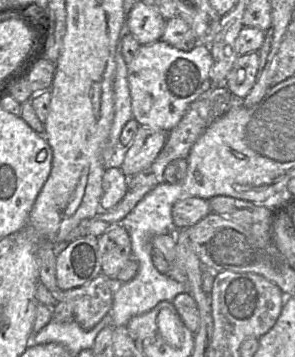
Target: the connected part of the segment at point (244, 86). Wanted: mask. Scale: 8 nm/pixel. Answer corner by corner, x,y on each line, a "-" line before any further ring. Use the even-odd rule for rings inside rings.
259,53
240,55
226,78
226,87
233,96
245,98
252,89
259,67

